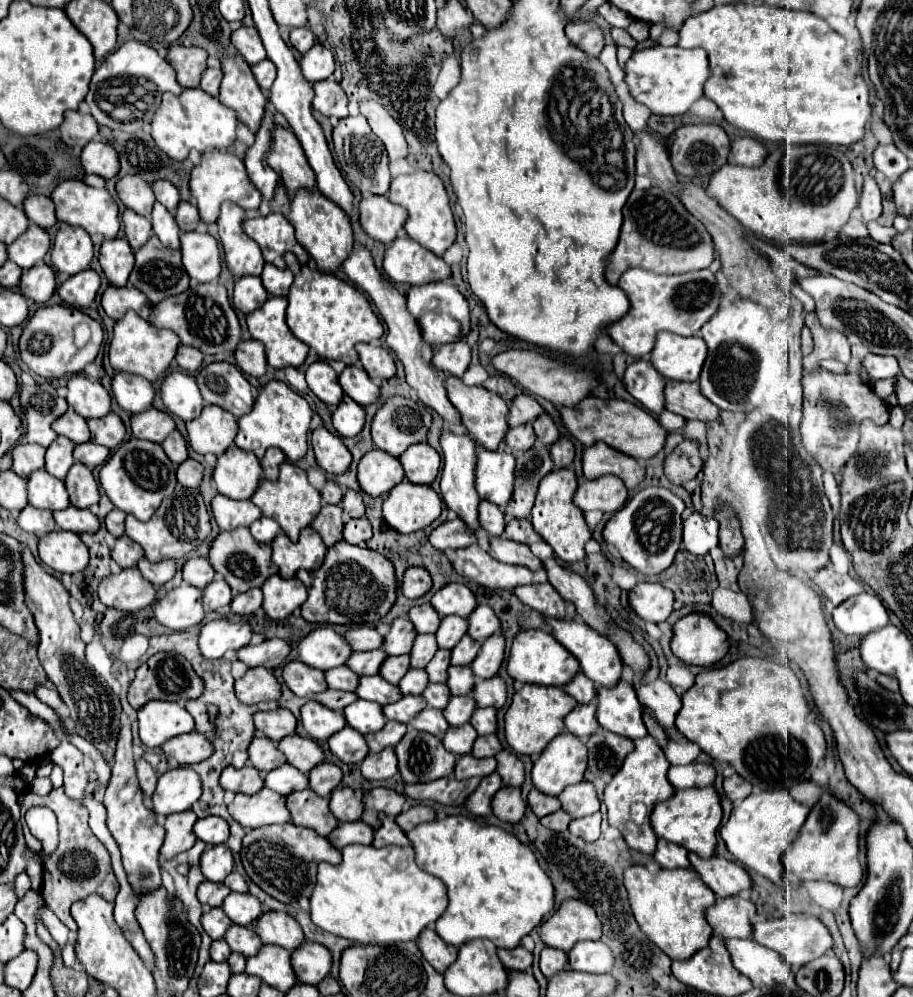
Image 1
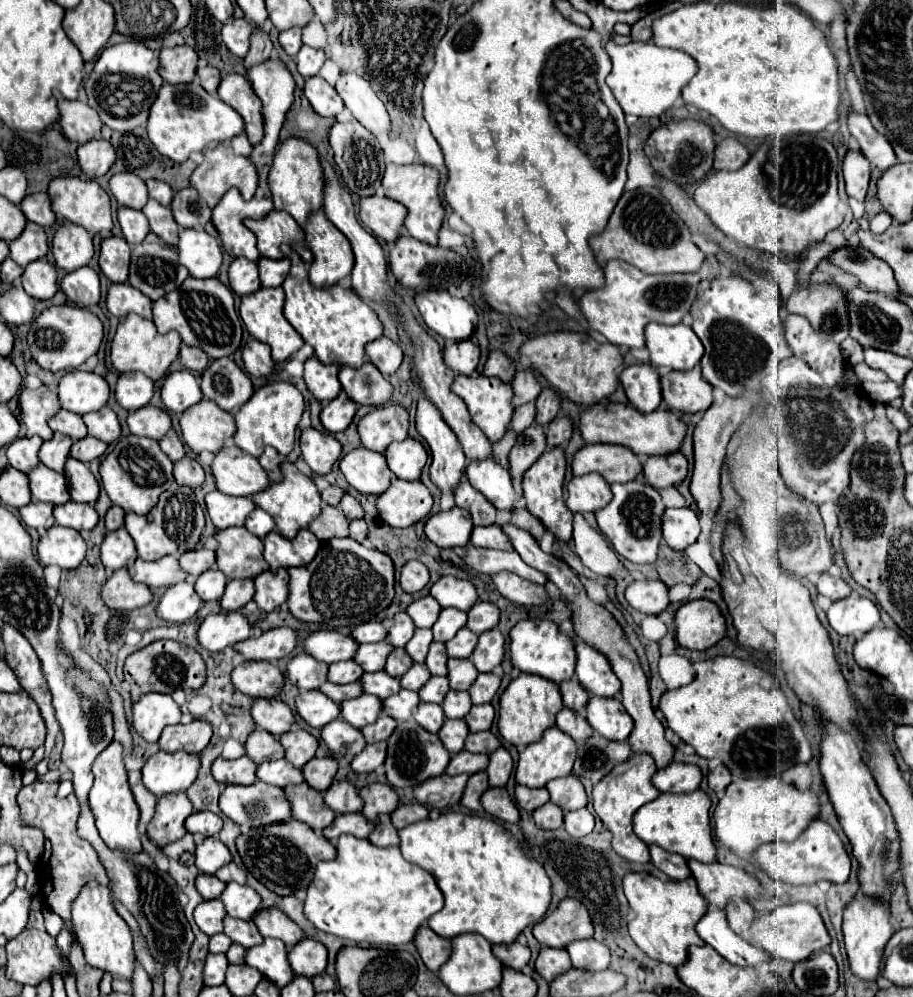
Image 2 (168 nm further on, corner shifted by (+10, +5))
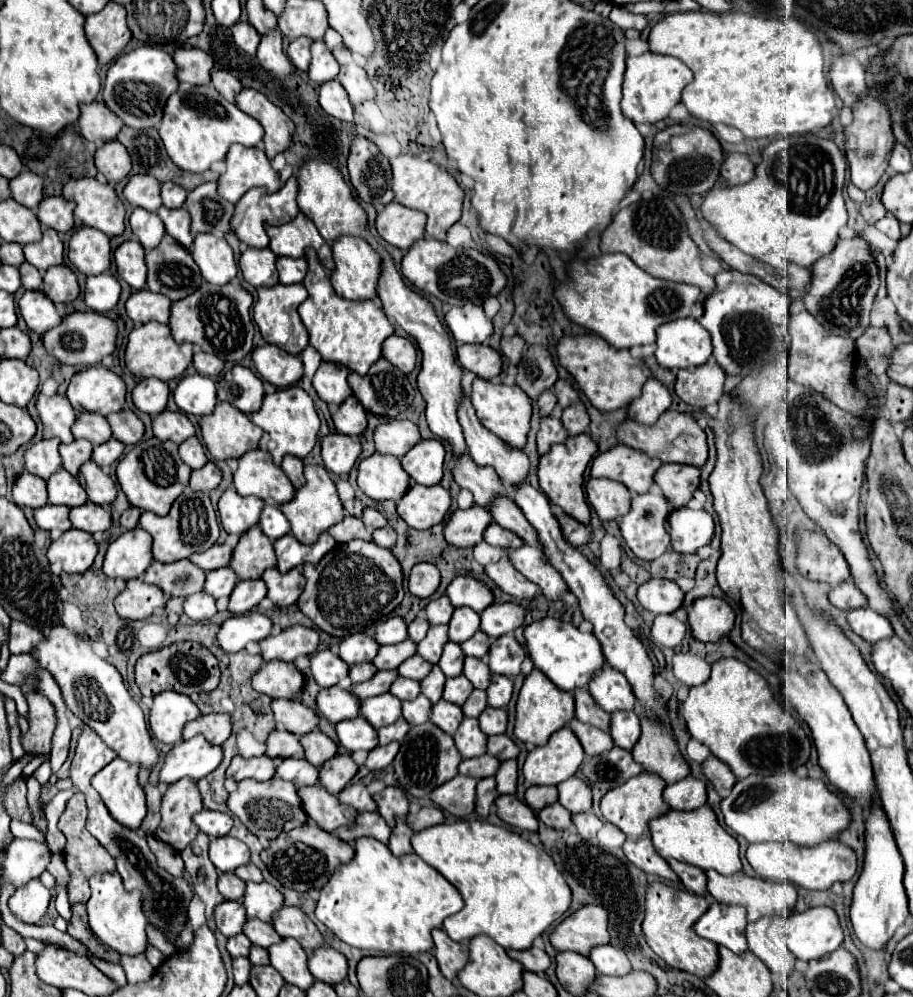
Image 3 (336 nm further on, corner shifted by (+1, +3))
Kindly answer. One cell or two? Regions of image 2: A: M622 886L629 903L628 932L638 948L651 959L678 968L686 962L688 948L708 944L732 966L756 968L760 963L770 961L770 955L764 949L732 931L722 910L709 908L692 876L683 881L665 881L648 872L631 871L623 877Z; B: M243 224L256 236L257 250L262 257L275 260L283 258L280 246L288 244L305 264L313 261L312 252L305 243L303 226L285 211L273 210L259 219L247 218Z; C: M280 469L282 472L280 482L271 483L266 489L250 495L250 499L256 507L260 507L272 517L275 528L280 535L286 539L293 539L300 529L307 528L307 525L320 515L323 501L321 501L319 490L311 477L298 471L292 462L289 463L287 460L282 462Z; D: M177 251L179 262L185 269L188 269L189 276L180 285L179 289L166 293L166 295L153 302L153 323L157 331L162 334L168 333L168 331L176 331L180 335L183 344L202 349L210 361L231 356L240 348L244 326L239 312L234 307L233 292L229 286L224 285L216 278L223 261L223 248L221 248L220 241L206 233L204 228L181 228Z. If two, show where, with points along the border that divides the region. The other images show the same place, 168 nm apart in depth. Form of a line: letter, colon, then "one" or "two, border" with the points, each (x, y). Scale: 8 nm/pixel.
A: two, border (709, 908), (695, 924), (697, 934), (705, 943)
B: one
C: one
D: two, border (189, 276), (197, 278), (215, 277)

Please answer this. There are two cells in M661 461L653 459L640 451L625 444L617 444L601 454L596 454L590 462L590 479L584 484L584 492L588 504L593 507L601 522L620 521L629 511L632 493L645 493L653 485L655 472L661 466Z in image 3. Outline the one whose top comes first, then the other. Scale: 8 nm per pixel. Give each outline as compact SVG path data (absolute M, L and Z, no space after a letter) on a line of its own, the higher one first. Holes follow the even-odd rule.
M617 444L592 458L590 477L623 483L633 494L645 493L653 485L653 475L661 464L661 461L649 457L640 449Z
M590 478L584 492L601 522L620 521L628 513L633 496L623 483L605 478Z

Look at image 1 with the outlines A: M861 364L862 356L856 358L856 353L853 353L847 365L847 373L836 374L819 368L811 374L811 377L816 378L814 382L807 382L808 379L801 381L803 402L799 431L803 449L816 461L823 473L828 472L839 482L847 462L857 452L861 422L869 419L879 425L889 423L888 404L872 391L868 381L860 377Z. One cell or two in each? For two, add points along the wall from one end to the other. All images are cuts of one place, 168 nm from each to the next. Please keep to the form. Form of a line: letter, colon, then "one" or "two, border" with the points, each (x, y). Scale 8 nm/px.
A: one

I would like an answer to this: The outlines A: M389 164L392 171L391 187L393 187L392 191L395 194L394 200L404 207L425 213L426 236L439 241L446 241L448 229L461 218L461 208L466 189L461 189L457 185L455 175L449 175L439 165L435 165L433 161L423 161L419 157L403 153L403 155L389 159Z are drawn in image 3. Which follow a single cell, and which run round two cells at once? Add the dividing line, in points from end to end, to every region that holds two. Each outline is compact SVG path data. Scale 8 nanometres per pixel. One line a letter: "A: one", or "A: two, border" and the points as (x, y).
A: one

